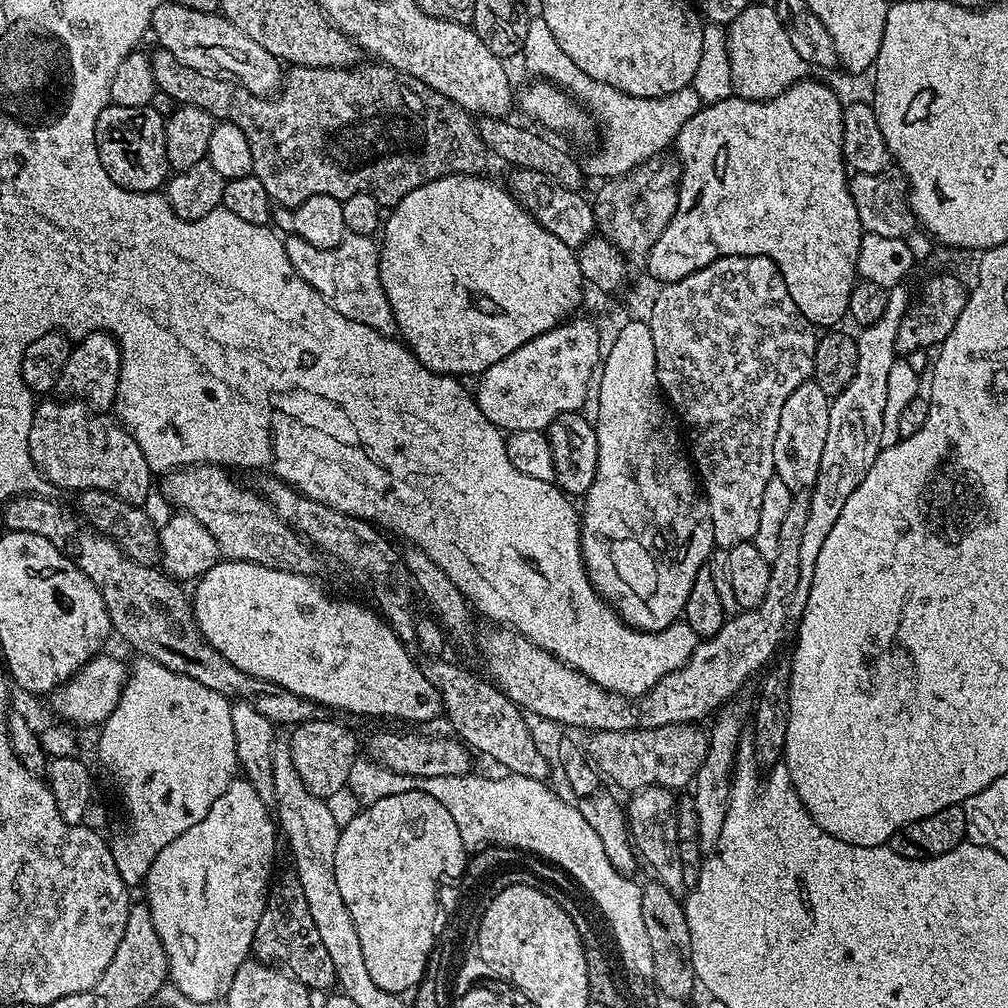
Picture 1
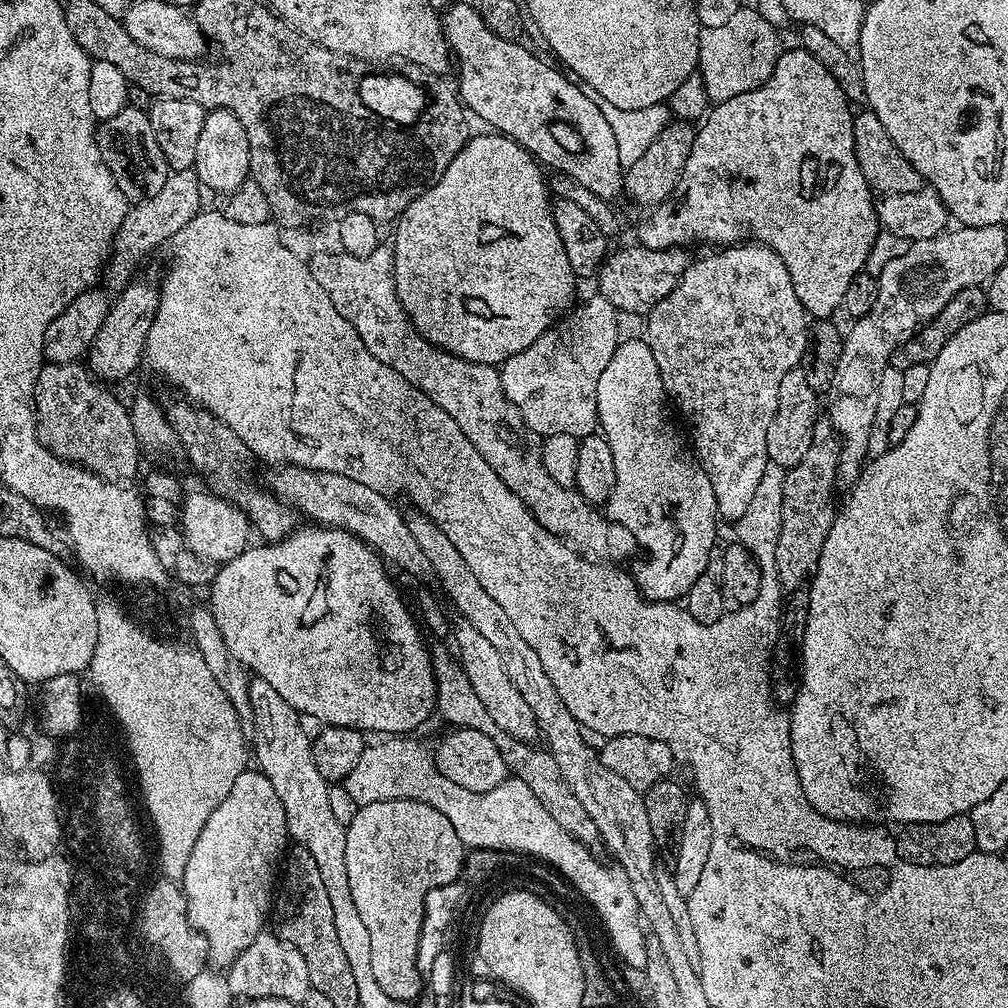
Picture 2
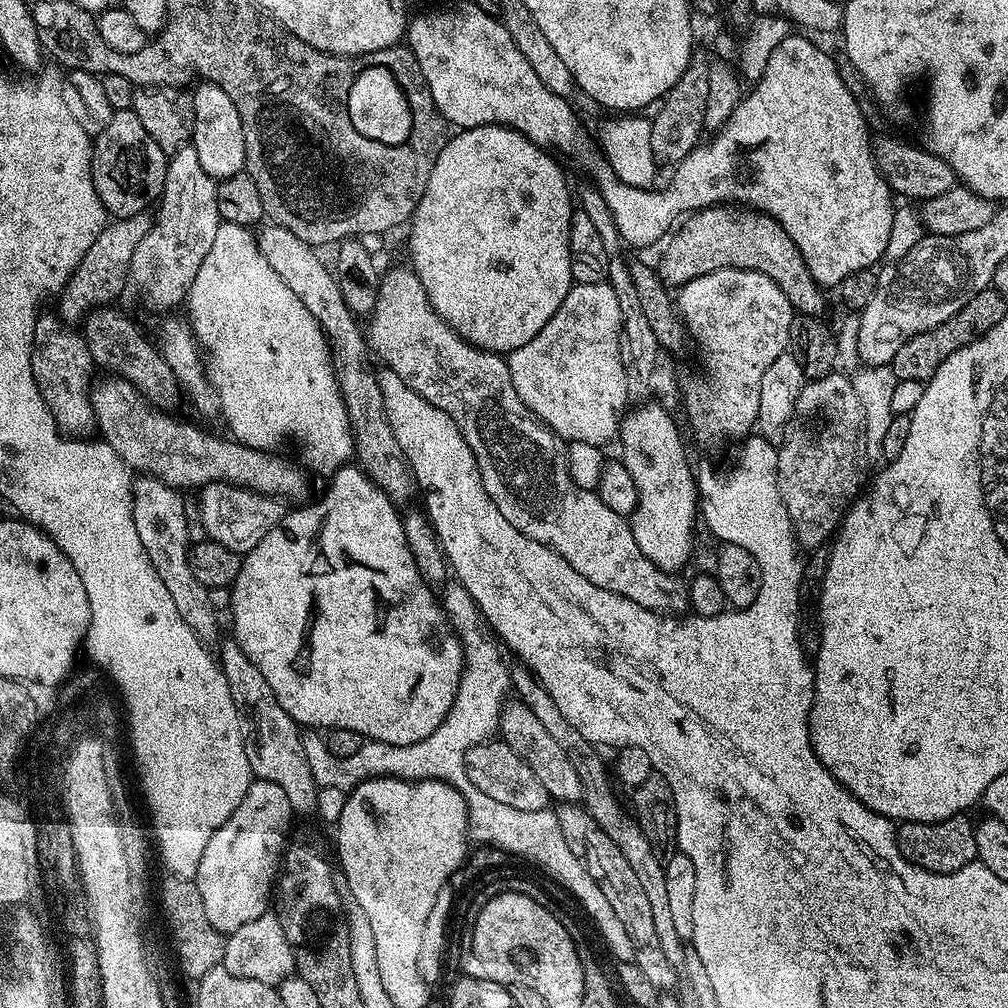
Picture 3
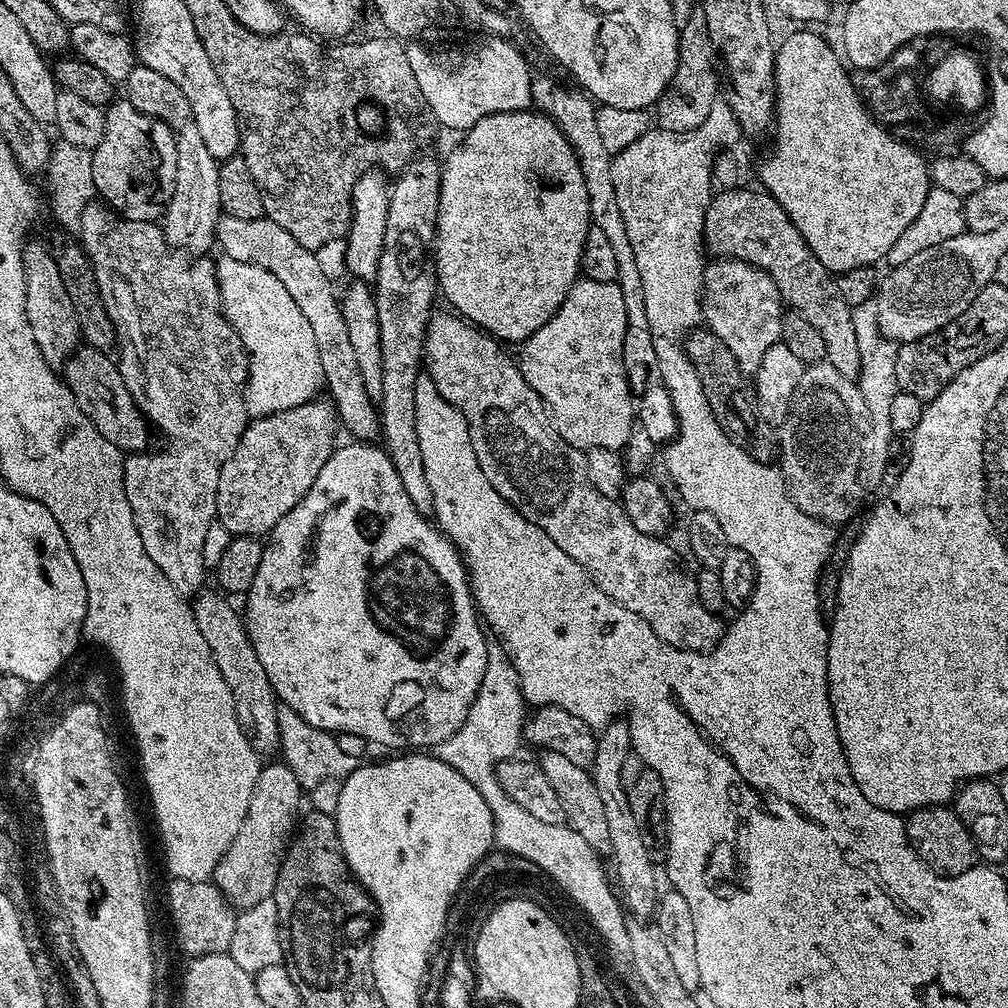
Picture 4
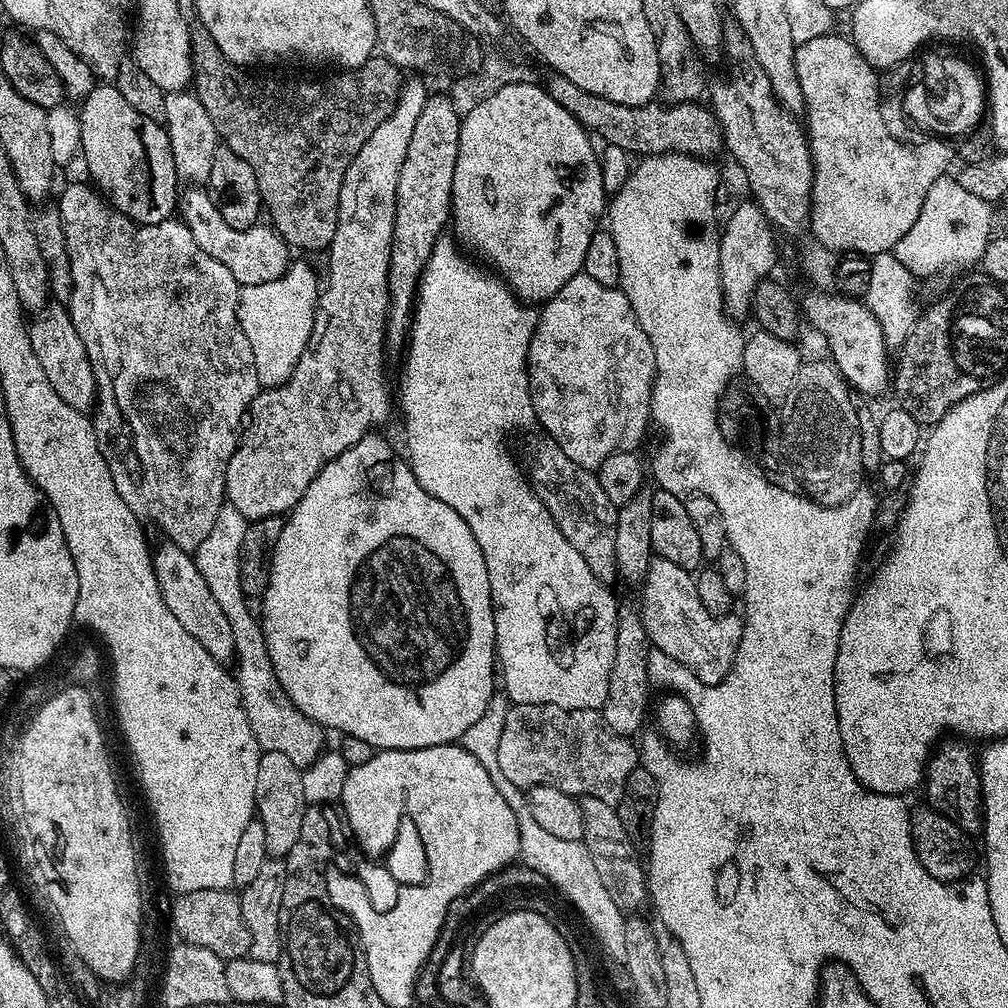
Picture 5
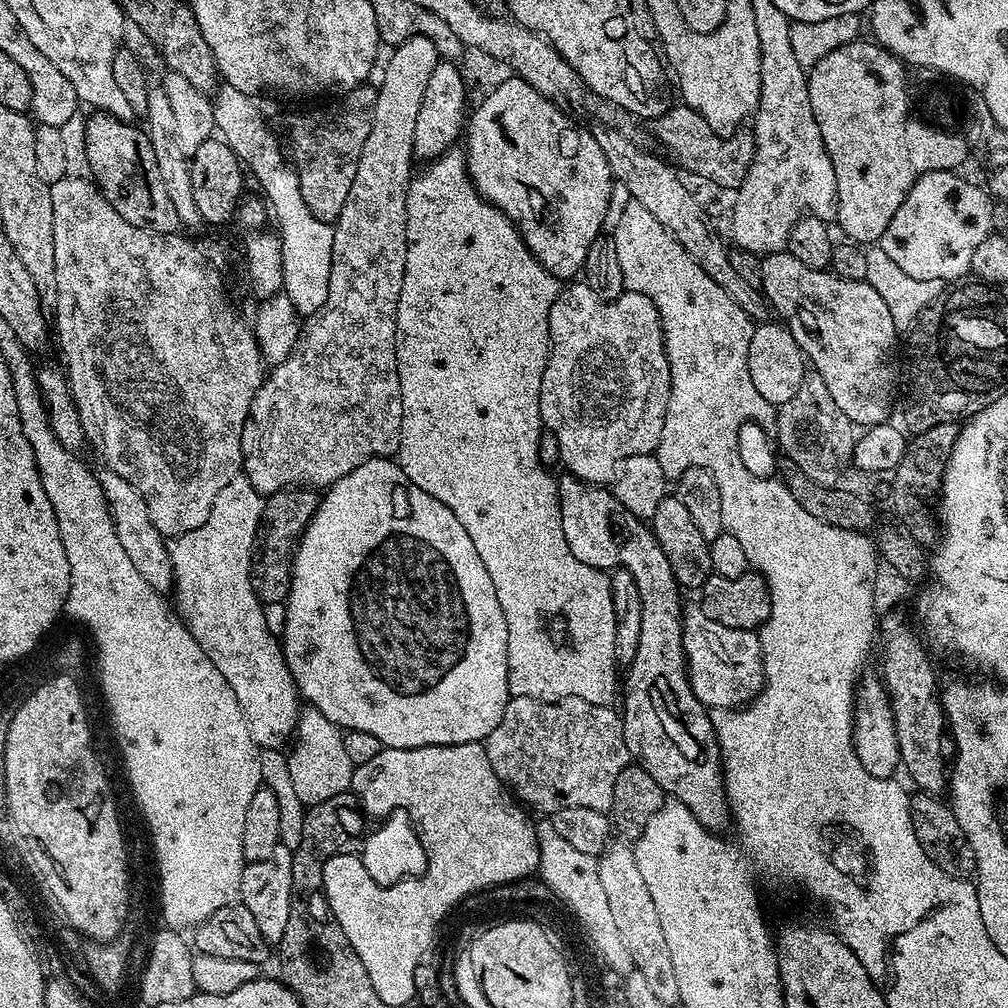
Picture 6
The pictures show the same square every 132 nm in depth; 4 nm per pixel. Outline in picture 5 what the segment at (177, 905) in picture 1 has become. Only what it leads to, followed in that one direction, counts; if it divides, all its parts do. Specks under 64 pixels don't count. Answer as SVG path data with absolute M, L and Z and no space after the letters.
M260 753L255 815L262 822L262 830L266 830L266 850L269 857L287 857L294 842L298 842L298 834L302 834L306 805L302 794L301 771L301 768L294 766L294 762L290 762L290 758L285 758L282 754Z

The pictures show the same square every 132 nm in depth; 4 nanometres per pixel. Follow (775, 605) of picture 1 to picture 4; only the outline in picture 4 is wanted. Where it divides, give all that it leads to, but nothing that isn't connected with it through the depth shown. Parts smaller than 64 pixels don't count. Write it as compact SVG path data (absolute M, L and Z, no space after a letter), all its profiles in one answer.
M827 362L819 364L810 364L805 367L802 378L798 378L798 387L794 389L794 398L790 398L790 406L788 412L784 415L780 428L780 461L778 467L784 477L784 486L788 489L788 496L798 506L798 510L802 510L813 520L821 520L823 524L831 524L839 526L844 524L856 511L860 508L860 499L863 498L864 492L860 489L860 463L864 460L864 452L868 448L868 431L870 430L870 410L866 410L866 398L862 398L860 386L856 380L846 378L842 374L838 374L838 370L834 370L834 366Z

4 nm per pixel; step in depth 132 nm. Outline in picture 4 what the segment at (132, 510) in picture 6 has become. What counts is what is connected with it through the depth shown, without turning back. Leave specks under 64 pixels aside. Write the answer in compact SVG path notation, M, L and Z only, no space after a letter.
M201 591L191 601L198 630L202 630L202 638L206 638L206 646L210 646L210 654L214 654L218 670L222 670L222 678L226 678L226 686L230 686L234 694L234 714L238 714L238 726L242 726L242 734L246 734L250 746L261 758L275 757L280 750L276 692L266 678L262 662L258 662L258 654L254 654L254 646L244 628L237 605L235 608L228 601L231 599L219 591L208 591Z

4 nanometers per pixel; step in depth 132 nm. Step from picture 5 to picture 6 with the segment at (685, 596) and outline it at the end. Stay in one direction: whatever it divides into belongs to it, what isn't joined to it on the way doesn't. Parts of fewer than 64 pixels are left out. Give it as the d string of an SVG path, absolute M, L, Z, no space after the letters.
M699 603L684 608L682 626L688 681L705 708L738 708L749 704L764 686L764 655L759 635L753 630L734 630L706 618Z

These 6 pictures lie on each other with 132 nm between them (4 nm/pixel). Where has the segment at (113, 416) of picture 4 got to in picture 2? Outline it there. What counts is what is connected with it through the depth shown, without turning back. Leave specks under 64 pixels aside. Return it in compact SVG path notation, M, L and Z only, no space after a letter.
M281 465L269 469L268 472L266 480L264 479L265 487L297 513L312 519L309 521L329 528L342 528L350 535L358 537L368 547L379 552L393 569L401 568L412 576L427 577L431 573L430 562L426 560L426 554L422 554L414 534L410 534L410 528L404 521L405 515L380 491L345 475L329 471L312 471L292 465Z

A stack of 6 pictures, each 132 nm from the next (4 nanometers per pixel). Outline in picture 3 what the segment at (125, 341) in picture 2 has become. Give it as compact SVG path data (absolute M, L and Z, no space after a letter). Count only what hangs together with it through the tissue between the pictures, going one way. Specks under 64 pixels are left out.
M192 146L168 156L164 195L158 204L160 213L155 213L152 229L138 242L128 267L131 287L136 287L156 312L167 313L185 303L202 262L206 262L206 254L210 254L214 234L218 234L222 223L216 185L217 181L202 170Z

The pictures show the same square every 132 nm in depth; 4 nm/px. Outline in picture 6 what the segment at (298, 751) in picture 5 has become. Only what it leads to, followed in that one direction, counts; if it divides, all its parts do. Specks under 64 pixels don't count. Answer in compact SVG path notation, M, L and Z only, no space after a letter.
M247 476L230 478L218 490L206 522L198 530L190 530L168 544L175 611L190 630L194 642L202 646L202 654L230 682L230 690L234 690L234 698L242 706L250 738L254 738L260 750L283 749L293 739L302 711L302 697L284 661L281 641L266 626L264 605L254 594L252 585L252 561L264 501L265 497L250 486Z

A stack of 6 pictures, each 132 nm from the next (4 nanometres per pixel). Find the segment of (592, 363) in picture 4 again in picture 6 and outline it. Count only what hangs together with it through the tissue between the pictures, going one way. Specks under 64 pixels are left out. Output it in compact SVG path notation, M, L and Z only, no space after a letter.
M572 282L550 306L548 339L548 365L540 391L541 425L552 431L560 460L571 475L587 484L611 485L623 460L634 454L651 456L660 446L672 378L658 310L646 294L626 290L616 300L603 300L588 284Z

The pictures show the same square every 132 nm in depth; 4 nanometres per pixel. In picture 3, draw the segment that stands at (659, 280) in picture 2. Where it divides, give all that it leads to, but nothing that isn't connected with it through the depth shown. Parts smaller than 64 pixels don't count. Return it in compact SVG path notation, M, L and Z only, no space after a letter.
M732 204L702 208L691 213L671 233L667 244L668 249L665 250L660 264L658 263L658 271L660 279L669 286L682 286L714 270L745 268L766 274L766 278L770 278L780 287L782 294L786 294L786 298L799 315L825 315L825 289L810 272L806 253L798 250L794 238L790 238L783 226L767 212Z

